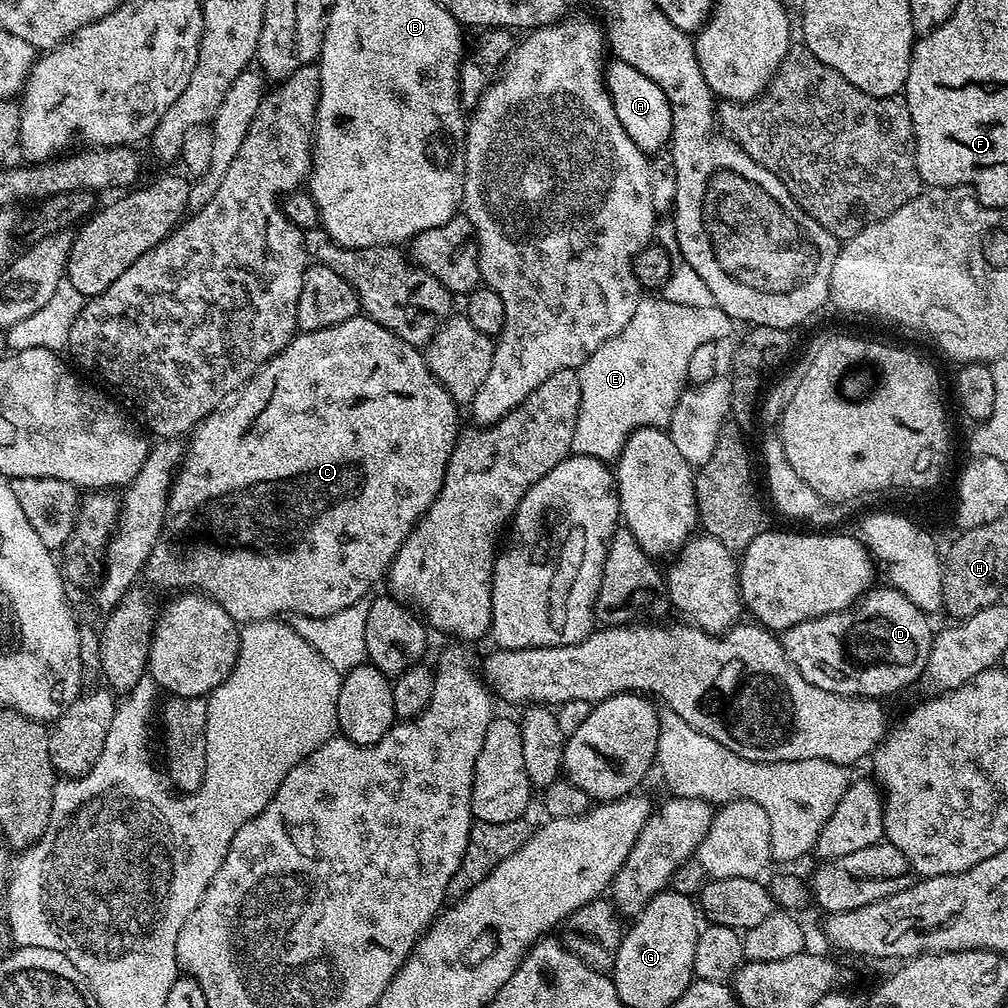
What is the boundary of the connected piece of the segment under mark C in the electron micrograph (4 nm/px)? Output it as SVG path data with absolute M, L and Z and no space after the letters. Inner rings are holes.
M355 314L338 325L304 330L293 336L290 343L244 385L227 408L228 413L225 416L213 414L196 425L190 436L190 452L184 456L180 473L177 476L175 473L171 481L164 524L160 527L160 537L156 539L156 547L152 549L150 557L151 567L156 567L157 578L176 579L180 584L189 584L192 587L189 589L203 594L224 611L229 621L236 623L237 620L237 625L240 626L259 620L288 618L284 616L310 616L314 621L320 622L326 616L337 614L356 601L363 601L373 587L368 580L364 580L364 572L372 572L372 568L360 568L360 564L344 564L344 560L387 560L392 563L388 552L384 552L384 556L380 556L380 552L376 552L376 556L368 556L368 544L364 544L364 540L372 540L372 536L364 536L364 532L372 528L372 512L376 512L376 504L384 504L384 500L392 504L392 492L400 496L400 484L412 484L412 492L420 492L420 504L416 504L416 508L427 512L444 485L448 455L452 453L452 447L458 439L458 405L447 390L432 377L428 361L422 355L421 349L402 342L402 338L390 334L390 330L369 320L367 316Z

